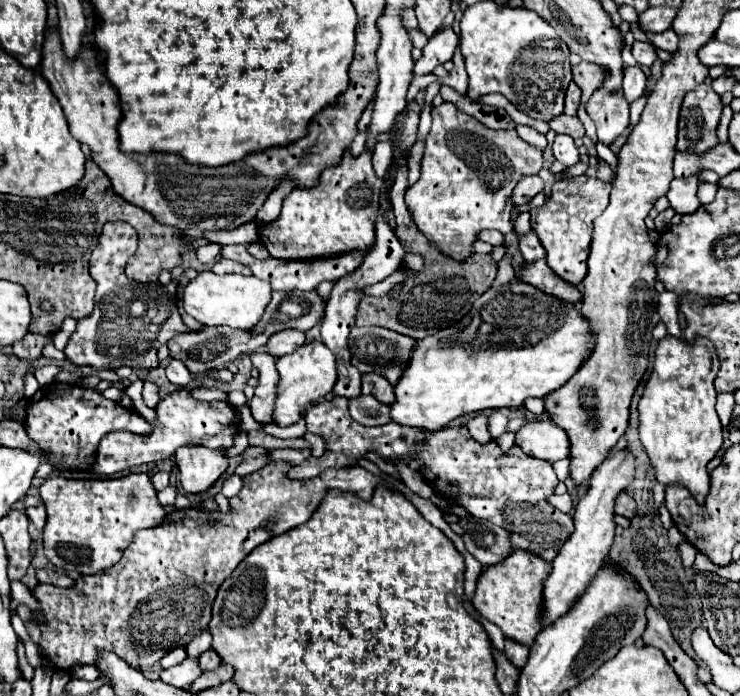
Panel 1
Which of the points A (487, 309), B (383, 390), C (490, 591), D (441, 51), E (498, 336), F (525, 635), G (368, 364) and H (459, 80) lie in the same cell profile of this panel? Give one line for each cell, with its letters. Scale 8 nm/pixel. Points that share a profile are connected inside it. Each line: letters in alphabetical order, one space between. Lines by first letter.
A E
B
C F
D
G
H

